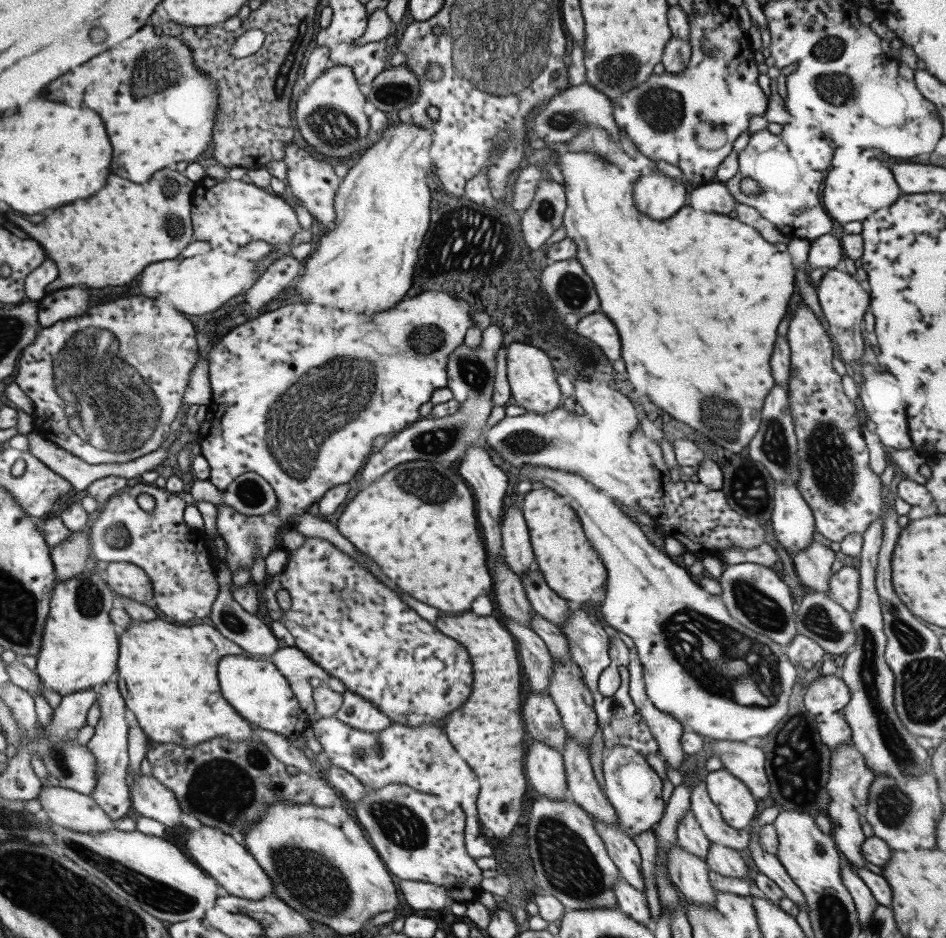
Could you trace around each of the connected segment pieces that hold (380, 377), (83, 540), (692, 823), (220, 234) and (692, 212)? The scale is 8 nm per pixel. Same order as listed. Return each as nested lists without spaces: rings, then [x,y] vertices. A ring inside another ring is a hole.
[[[424,292],[416,298],[404,299],[398,306],[369,315],[355,313],[337,308],[324,308],[314,304],[290,304],[273,311],[266,311],[254,318],[250,318],[240,326],[234,327],[222,336],[221,341],[209,351],[209,381],[212,389],[211,402],[207,405],[205,420],[200,423],[199,445],[201,455],[210,465],[209,481],[218,490],[232,494],[232,481],[244,478],[248,472],[257,472],[272,486],[277,496],[277,507],[262,516],[248,517],[243,514],[231,513],[229,506],[217,506],[216,526],[222,538],[226,541],[226,559],[223,564],[232,573],[239,568],[251,568],[257,556],[266,558],[273,550],[282,549],[280,531],[288,524],[292,524],[295,514],[308,512],[311,504],[318,502],[325,492],[335,486],[346,484],[364,466],[369,454],[372,453],[374,439],[378,436],[391,437],[422,416],[418,413],[421,404],[428,402],[435,389],[447,386],[447,366],[449,354],[460,344],[464,343],[464,335],[468,327],[476,325],[472,317],[468,316],[468,304],[452,298],[446,292]]]
[[[88,530],[71,532],[67,541],[51,549],[51,559],[55,568],[56,583],[78,576],[88,567],[87,558],[91,554]]]
[[[686,812],[677,828],[677,844],[685,848],[690,854],[698,855],[704,862],[709,851],[710,840],[701,829],[701,824],[696,820],[694,813]]]
[[[227,176],[225,179],[214,180],[206,177],[195,184],[191,208],[192,229],[194,229],[193,240],[207,242],[212,249],[236,251],[237,248],[248,244],[251,240],[263,240],[275,248],[284,245],[291,246],[294,234],[301,230],[294,209],[286,203],[283,196],[275,195],[267,188],[262,189],[255,186],[247,179],[232,180]]]
[[[592,152],[555,154],[559,156],[557,165],[562,171],[563,188],[566,192],[567,207],[562,217],[562,227],[566,229],[566,238],[573,240],[577,246],[575,259],[594,283],[600,300],[599,311],[610,318],[618,330],[621,338],[621,357],[626,362],[628,380],[636,390],[644,392],[652,404],[668,412],[674,420],[680,420],[694,430],[699,430],[710,440],[720,444],[722,448],[739,453],[749,445],[750,440],[758,432],[764,399],[775,385],[770,370],[770,354],[772,354],[772,344],[776,340],[776,328],[788,310],[790,298],[794,303],[797,300],[797,296],[794,295],[795,270],[789,253],[779,252],[775,244],[770,244],[752,226],[740,223],[734,215],[700,211],[690,205],[684,205],[668,220],[662,220],[662,222],[652,220],[647,217],[647,214],[641,213],[634,204],[635,184],[616,182],[616,178],[621,176],[616,166],[610,166],[610,162],[602,160]]]

